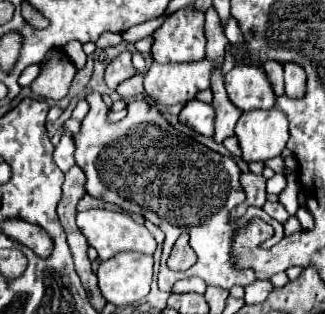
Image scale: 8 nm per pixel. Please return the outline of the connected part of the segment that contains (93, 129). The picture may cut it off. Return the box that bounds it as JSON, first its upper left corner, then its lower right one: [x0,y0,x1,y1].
[74,93,284,291]

